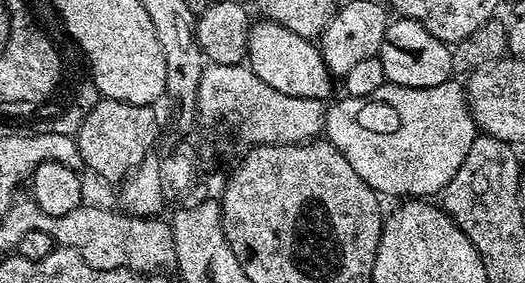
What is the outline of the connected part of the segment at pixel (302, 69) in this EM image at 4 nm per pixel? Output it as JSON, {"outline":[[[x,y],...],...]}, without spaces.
{"outline":[[[260,19],[260,22],[253,22],[249,26],[247,49],[249,68],[267,86],[291,97],[328,99],[334,77],[319,48],[309,38],[295,35],[281,24]]]}

